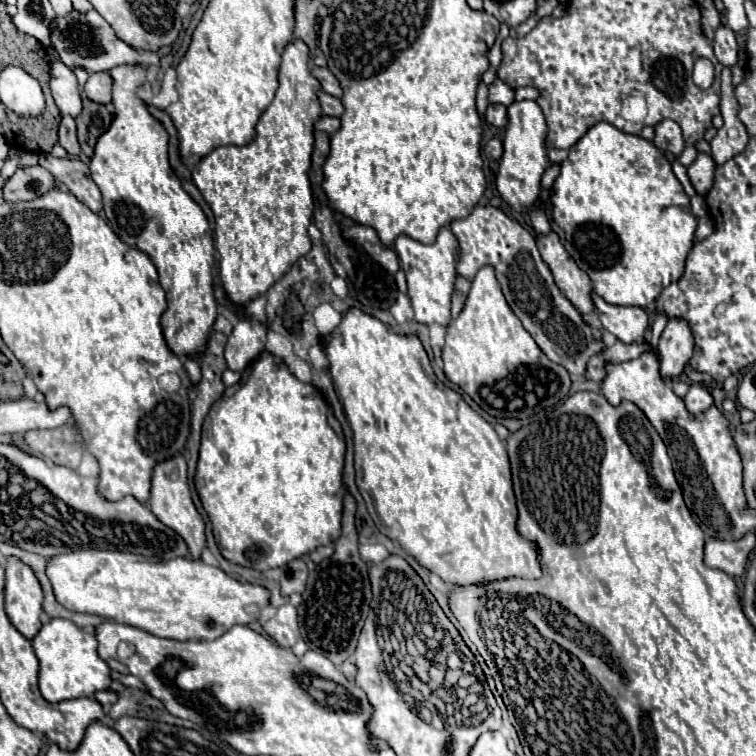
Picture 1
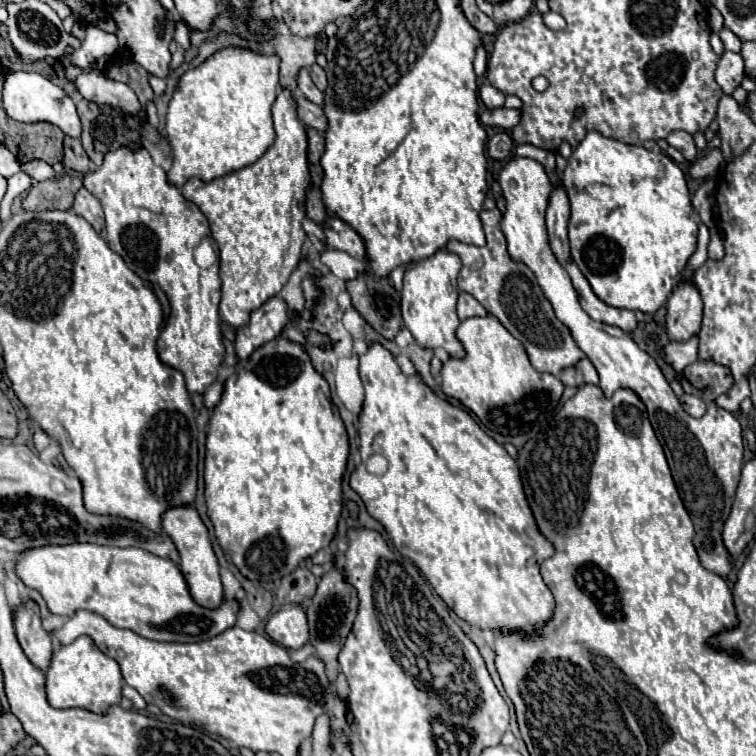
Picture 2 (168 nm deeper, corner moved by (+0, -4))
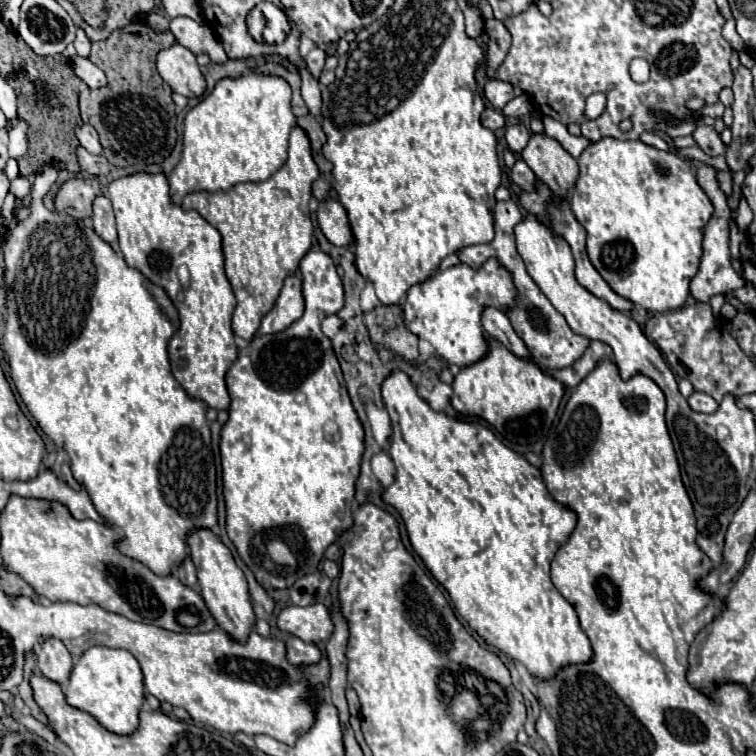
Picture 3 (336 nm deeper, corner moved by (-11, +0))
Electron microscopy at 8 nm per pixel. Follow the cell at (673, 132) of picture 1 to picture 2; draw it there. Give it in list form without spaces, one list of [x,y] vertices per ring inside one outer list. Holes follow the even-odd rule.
[[[684,130],[670,132],[670,134],[666,136],[666,142],[668,142],[670,146],[674,146],[676,150],[680,150],[686,160],[694,160],[694,158],[698,156],[698,150],[696,150],[696,146],[694,146],[692,136],[690,136],[688,132],[684,132]]]

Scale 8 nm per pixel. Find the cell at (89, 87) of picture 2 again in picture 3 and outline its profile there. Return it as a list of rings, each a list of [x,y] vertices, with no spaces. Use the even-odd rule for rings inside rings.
[[[81,56],[71,58],[71,68],[89,88],[103,88],[107,84],[103,70],[97,68],[89,58],[81,58]]]

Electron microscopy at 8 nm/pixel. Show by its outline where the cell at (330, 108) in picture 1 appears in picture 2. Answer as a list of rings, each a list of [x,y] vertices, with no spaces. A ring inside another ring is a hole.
[[[300,70],[300,78],[298,78],[298,88],[302,90],[302,94],[310,100],[310,102],[314,102],[314,104],[318,104],[318,106],[324,106],[324,94],[314,86],[314,82],[310,80],[310,74],[308,74],[308,70]]]

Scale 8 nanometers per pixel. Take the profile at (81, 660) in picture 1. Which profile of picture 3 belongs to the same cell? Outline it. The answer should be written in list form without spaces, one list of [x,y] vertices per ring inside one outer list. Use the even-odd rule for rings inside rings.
[[[93,646],[73,666],[65,688],[67,704],[89,712],[101,726],[113,734],[129,736],[139,728],[139,712],[145,704],[145,684],[139,662],[127,650]]]

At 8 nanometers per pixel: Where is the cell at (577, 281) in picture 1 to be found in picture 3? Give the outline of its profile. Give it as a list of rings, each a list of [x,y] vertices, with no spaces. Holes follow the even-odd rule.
[[[545,132],[531,134],[529,144],[521,152],[521,158],[529,164],[539,180],[543,180],[555,194],[555,200],[569,194],[569,188],[579,176],[577,160]]]

